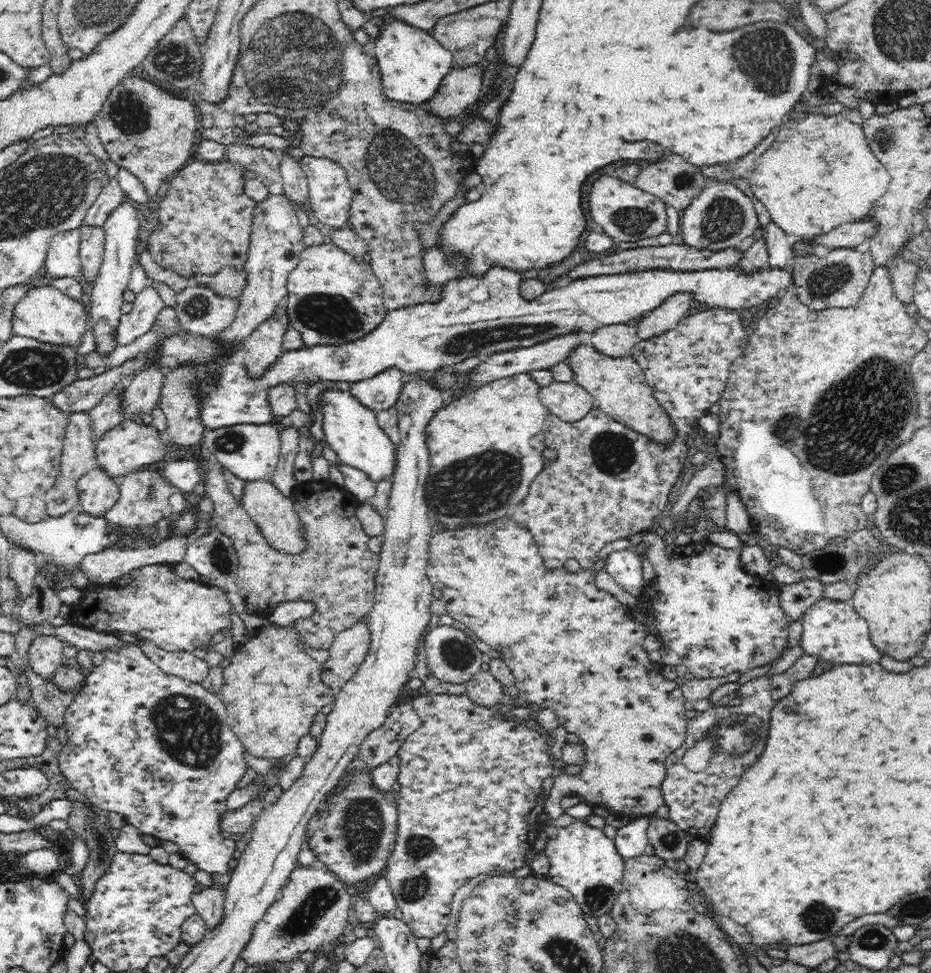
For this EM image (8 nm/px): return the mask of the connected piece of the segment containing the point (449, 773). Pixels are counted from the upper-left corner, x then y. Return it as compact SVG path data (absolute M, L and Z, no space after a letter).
M424 694L421 697L412 699L414 710L421 719L421 726L414 732L399 748L396 756L397 773L396 780L400 784L400 790L396 792L398 798L398 828L397 840L394 842L392 854L387 864L385 879L388 881L397 908L402 912L402 920L410 927L410 930L417 938L434 938L440 932L446 930L448 925L448 914L452 907L452 896L460 886L464 886L472 878L480 874L488 874L492 871L515 871L523 868L526 864L524 858L533 848L539 828L539 815L543 812L545 795L542 788L544 778L551 776L555 765L550 749L546 745L543 732L536 732L526 726L520 720L504 720L502 715L491 707L484 707L474 704L468 695L448 694Z

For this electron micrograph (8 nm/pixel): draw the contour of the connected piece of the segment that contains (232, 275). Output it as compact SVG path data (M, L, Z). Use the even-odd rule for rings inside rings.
M224 265L218 268L216 272L210 272L209 275L202 272L194 272L189 282L194 285L199 284L199 286L207 287L218 296L240 299L242 290L246 286L246 271L244 271L244 268Z

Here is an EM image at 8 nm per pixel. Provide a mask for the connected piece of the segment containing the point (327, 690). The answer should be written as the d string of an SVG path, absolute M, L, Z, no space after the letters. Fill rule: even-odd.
M271 624L267 631L246 640L245 648L234 653L228 668L223 670L223 685L218 696L225 704L228 725L242 743L245 751L258 758L275 760L286 754L296 754L298 742L309 735L314 718L320 710L335 700L336 691L322 682L323 665L304 651L306 642L299 637L294 626Z

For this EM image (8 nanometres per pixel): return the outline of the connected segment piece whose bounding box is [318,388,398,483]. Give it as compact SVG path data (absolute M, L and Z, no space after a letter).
M326 389L318 396L322 409L322 428L327 444L343 464L361 470L372 480L380 482L394 474L396 448L394 441L380 428L375 411L358 402L348 391Z

